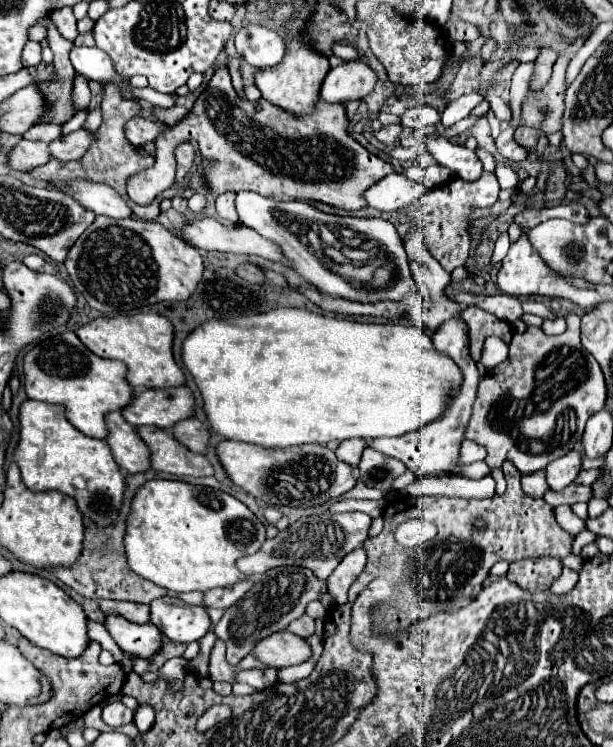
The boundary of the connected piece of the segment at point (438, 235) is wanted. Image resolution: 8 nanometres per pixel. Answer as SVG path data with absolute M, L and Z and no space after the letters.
M483 171L479 179L475 181L465 181L461 177L451 179L449 183L429 189L423 193L421 201L421 217L419 217L419 227L425 231L425 241L431 251L431 255L441 263L445 271L453 271L459 265L465 265L471 249L471 213L479 207L487 207L497 201L499 195L499 181L495 173Z

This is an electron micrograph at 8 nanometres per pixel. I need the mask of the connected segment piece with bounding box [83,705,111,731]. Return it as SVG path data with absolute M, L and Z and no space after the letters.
M99 705L93 707L93 709L89 709L89 711L83 715L83 723L85 723L87 727L95 727L97 731L101 731L101 729L111 729L109 725L105 725L105 723L101 721L101 707L99 707Z

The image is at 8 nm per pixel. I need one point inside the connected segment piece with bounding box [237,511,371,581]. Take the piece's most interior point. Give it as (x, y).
(319, 542)

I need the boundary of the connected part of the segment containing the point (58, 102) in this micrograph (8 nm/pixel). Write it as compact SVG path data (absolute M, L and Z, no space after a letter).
M45 17L45 27L47 27L47 41L51 51L55 53L53 65L57 71L55 81L41 83L41 89L45 97L49 97L49 109L45 113L43 121L69 121L75 115L75 109L71 109L71 87L73 87L73 65L69 61L69 51L73 47L71 41L63 39L57 27L53 25L51 17Z

